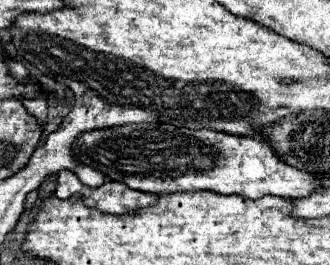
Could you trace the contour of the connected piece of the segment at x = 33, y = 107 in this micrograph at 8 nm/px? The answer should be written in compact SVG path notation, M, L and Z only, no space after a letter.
M36 98L36 100L22 100L22 104L24 104L24 108L28 110L28 114L36 116L38 124L44 126L44 122L46 122L46 100L44 100L44 98Z

